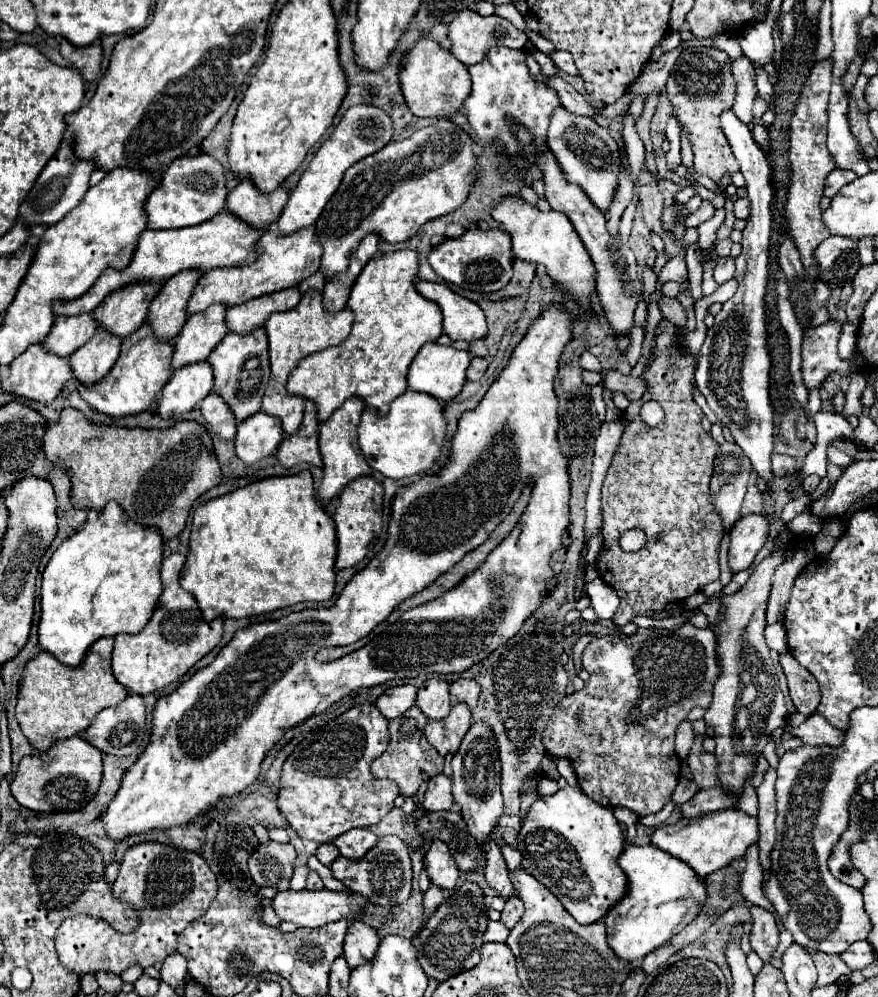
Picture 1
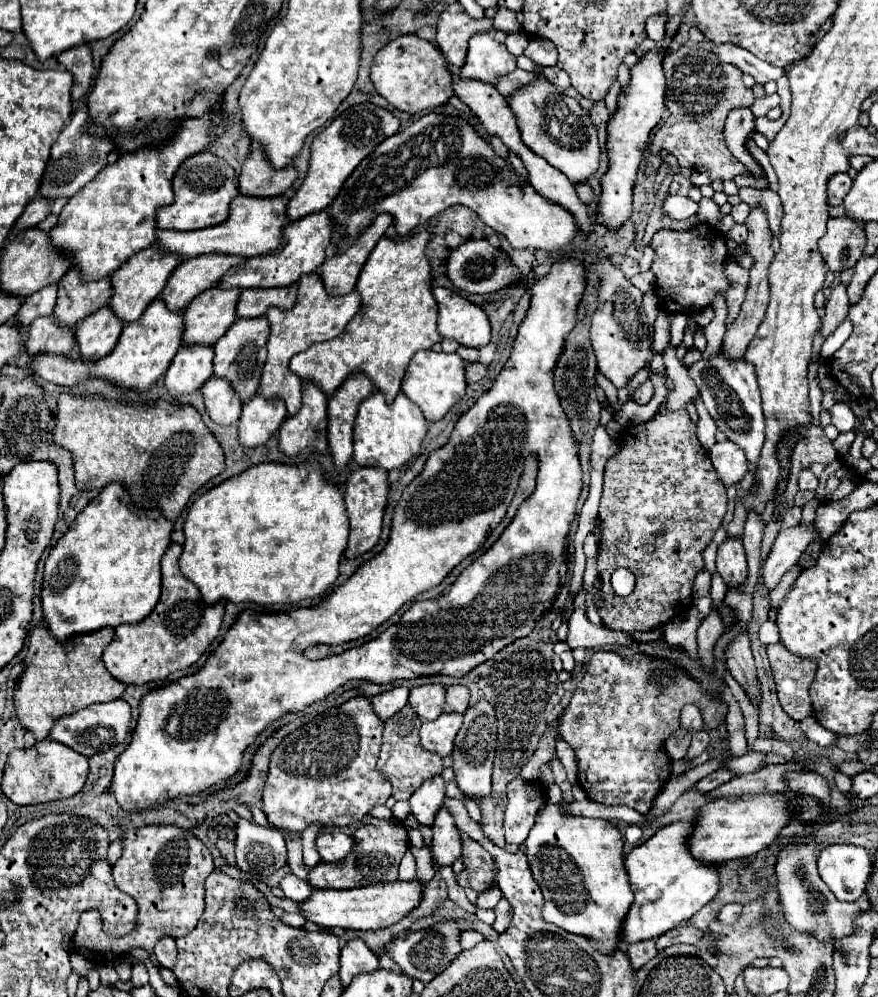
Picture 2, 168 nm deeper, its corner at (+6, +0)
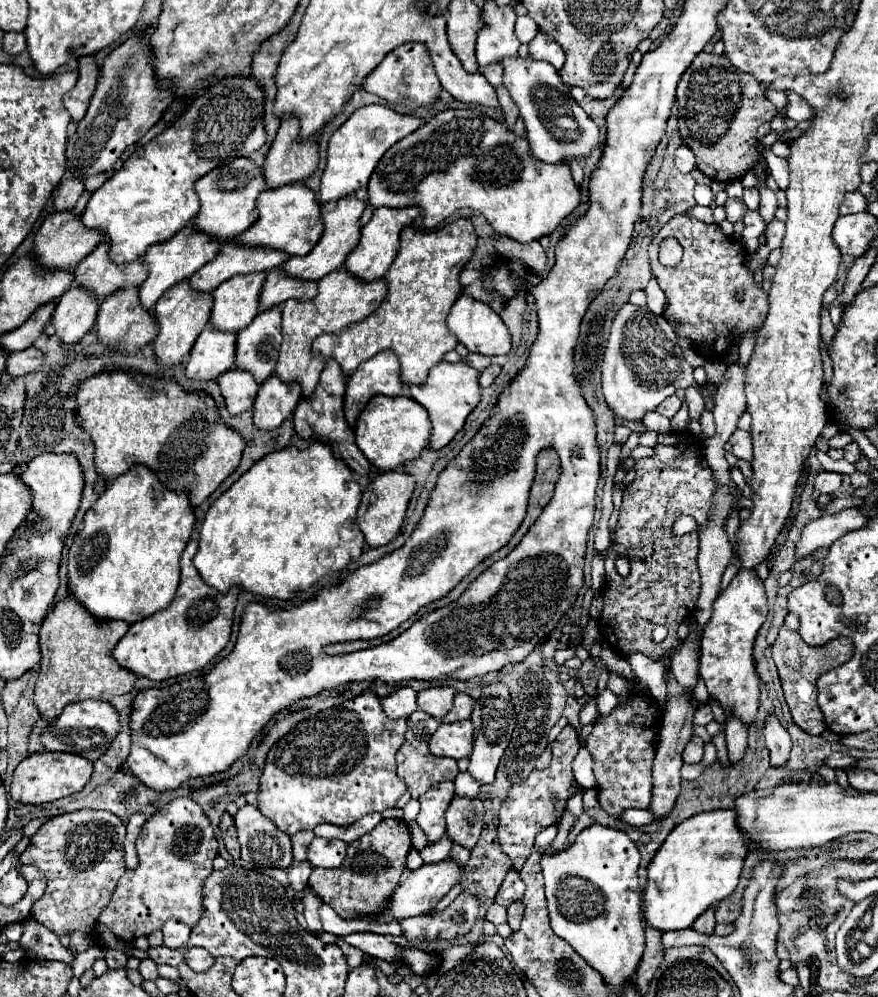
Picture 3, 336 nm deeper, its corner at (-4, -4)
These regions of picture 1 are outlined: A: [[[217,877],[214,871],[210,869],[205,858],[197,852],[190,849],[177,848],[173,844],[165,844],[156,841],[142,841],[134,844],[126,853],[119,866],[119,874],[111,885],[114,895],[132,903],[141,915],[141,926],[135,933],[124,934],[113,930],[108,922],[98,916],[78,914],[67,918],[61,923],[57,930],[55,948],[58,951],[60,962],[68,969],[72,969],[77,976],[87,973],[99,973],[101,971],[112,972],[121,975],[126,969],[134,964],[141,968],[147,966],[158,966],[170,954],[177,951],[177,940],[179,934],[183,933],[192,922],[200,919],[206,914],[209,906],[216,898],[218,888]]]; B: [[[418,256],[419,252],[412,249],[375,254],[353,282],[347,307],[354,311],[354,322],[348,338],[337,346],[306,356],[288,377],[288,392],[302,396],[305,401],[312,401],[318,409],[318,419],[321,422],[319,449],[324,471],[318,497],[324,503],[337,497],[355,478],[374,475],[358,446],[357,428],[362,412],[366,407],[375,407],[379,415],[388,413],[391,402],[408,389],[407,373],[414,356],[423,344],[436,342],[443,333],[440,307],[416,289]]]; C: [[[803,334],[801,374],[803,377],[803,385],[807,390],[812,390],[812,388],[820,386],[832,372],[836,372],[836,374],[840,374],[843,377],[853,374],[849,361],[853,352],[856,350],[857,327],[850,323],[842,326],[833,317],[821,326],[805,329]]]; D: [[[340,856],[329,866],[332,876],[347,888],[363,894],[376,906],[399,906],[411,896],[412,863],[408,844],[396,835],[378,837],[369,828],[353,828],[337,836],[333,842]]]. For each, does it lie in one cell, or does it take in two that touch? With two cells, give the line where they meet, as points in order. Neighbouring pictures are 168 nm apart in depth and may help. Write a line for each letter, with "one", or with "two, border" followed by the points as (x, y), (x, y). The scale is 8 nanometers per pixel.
A: one
B: two, border (366, 406), (359, 397), (352, 395), (321, 423)
C: two, border (843, 326), (839, 333), (836, 351), (842, 359), (848, 361)
D: two, border (379, 837), (377, 842), (361, 857), (354, 859), (340, 856)

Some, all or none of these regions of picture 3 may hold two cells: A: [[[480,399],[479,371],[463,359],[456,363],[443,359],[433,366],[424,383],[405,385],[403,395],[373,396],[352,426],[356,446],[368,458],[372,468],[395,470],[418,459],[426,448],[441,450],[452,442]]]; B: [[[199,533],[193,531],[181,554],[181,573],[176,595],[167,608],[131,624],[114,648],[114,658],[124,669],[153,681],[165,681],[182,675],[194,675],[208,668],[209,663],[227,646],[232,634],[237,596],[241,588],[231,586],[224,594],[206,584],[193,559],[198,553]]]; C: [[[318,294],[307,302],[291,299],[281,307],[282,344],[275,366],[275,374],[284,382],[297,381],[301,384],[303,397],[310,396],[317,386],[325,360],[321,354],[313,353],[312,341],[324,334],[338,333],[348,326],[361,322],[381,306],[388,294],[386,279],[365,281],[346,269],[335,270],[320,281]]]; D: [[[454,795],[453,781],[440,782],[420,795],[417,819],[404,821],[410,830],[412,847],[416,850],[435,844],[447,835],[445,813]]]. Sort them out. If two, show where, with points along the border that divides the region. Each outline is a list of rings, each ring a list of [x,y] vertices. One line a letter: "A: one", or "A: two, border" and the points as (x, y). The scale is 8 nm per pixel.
A: two, border (402, 395), (415, 400), (427, 414), (430, 423), (427, 447)
B: one
C: one
D: two, border (416, 819), (422, 832), (428, 844)

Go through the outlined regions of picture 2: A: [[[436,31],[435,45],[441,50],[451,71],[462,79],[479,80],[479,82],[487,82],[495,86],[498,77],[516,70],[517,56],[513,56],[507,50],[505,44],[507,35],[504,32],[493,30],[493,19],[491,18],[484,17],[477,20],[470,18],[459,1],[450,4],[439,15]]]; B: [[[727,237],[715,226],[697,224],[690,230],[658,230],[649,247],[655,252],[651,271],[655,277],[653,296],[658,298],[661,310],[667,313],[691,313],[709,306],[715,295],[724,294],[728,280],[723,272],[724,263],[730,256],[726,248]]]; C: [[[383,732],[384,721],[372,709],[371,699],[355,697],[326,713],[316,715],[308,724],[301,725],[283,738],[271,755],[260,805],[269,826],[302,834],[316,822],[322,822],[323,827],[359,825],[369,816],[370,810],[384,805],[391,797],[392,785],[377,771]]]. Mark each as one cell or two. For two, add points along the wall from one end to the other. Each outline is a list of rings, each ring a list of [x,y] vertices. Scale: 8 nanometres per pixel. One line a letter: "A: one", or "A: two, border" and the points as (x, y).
A: two, border (492, 29), (477, 33), (468, 41), (464, 63), (457, 71), (458, 73)
B: one
C: one

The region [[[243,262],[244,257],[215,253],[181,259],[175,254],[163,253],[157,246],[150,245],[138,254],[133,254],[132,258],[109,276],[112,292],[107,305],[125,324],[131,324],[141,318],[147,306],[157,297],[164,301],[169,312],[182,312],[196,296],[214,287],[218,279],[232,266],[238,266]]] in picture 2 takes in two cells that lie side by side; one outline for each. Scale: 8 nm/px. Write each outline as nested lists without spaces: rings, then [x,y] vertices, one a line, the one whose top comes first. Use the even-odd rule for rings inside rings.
[[[150,245],[149,248],[133,254],[127,262],[124,262],[114,274],[109,276],[111,282],[111,295],[108,302],[108,308],[118,317],[122,323],[131,324],[142,317],[155,298],[159,297],[170,274],[176,266],[179,266],[181,258],[175,254],[163,253],[157,246]]]
[[[215,253],[181,259],[160,292],[159,299],[164,301],[169,312],[182,312],[196,296],[214,287],[232,266],[243,262],[244,257]]]

